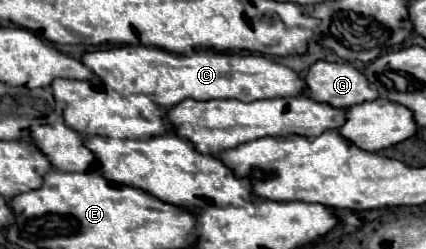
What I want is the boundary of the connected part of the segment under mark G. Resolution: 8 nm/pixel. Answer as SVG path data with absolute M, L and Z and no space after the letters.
M321 60L309 68L309 72L305 74L305 82L309 86L309 90L307 90L309 98L313 98L317 102L329 102L331 106L337 106L337 108L349 108L349 106L379 98L377 90L373 90L373 86L369 86L369 78L365 78L365 74L361 70L357 70L353 64L337 64L337 62Z

